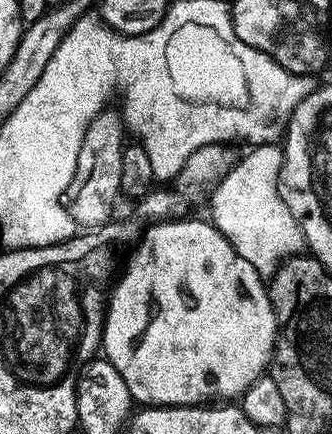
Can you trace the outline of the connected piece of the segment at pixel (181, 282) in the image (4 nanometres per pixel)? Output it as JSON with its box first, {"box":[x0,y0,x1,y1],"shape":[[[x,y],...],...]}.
{"box":[101,218,277,407],"shape":[[[172,218],[170,221],[152,222],[147,227],[148,231],[142,232],[135,256],[128,261],[127,268],[124,269],[123,276],[119,279],[119,284],[115,283],[110,288],[109,298],[105,303],[101,351],[125,381],[132,400],[139,405],[189,407],[202,404],[204,401],[218,400],[215,399],[218,395],[223,398],[220,399],[223,401],[234,400],[231,399],[234,395],[235,398],[242,396],[243,391],[249,389],[249,385],[253,385],[253,381],[257,381],[265,374],[271,361],[271,352],[275,349],[277,334],[275,308],[271,306],[271,296],[265,286],[264,276],[259,275],[257,269],[253,269],[253,265],[249,265],[249,261],[245,261],[245,257],[241,257],[235,252],[233,245],[229,245],[229,241],[215,228],[214,223],[210,221],[202,223],[201,220],[193,218]]]}

